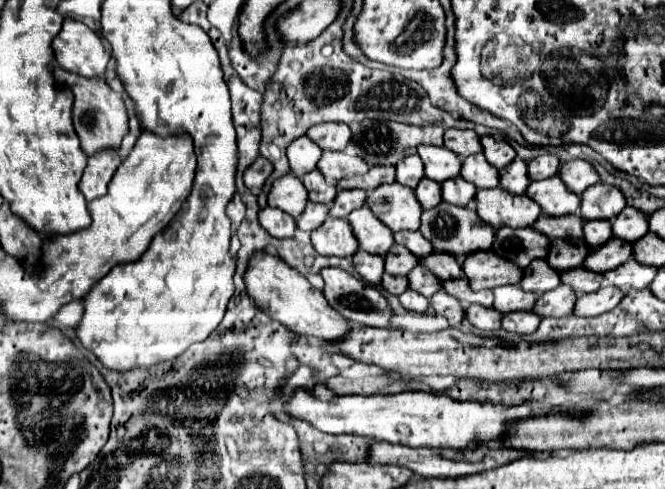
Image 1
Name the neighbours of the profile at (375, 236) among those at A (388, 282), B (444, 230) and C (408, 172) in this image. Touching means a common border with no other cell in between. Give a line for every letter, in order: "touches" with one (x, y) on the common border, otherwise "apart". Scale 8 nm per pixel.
A: apart
B: apart
C: apart

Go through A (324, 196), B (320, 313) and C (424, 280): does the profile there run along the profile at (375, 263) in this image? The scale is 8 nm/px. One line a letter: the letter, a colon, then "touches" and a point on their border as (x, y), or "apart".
A: apart
B: apart
C: apart

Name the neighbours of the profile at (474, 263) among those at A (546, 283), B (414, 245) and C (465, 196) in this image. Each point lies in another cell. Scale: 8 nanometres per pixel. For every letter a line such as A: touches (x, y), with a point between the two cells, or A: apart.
A: touches (520, 278)
B: apart
C: apart

